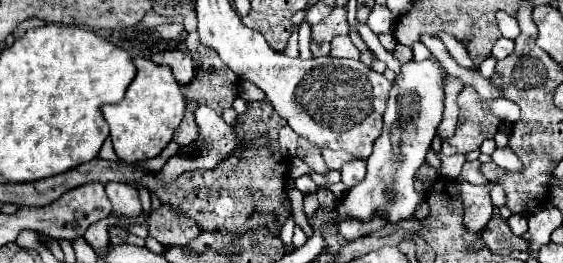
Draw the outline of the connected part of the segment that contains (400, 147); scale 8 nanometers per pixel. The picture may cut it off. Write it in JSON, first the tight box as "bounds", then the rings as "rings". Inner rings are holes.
{"bounds":[334,61,444,227],"rings":[[[410,61],[402,65],[402,77],[394,81],[394,89],[388,97],[388,107],[384,113],[384,135],[374,141],[374,151],[366,159],[366,177],[356,187],[352,187],[344,199],[340,199],[334,227],[346,219],[370,221],[372,217],[382,217],[388,223],[398,223],[414,217],[418,203],[424,199],[424,195],[414,189],[414,175],[426,161],[426,153],[430,151],[430,143],[444,111],[442,75],[444,71],[438,61]]]}

